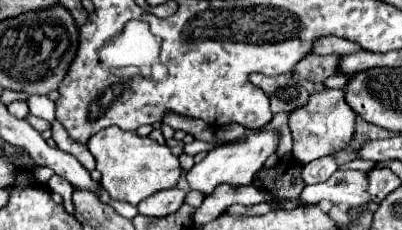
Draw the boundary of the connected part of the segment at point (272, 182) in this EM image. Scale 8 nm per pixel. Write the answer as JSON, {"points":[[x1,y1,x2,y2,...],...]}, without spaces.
{"points":[[288,156,280,160,272,170,260,170,256,174,256,186,262,186,272,192,276,200,284,202,284,208,296,208,298,206,298,194,306,186,300,180,300,164]]}

